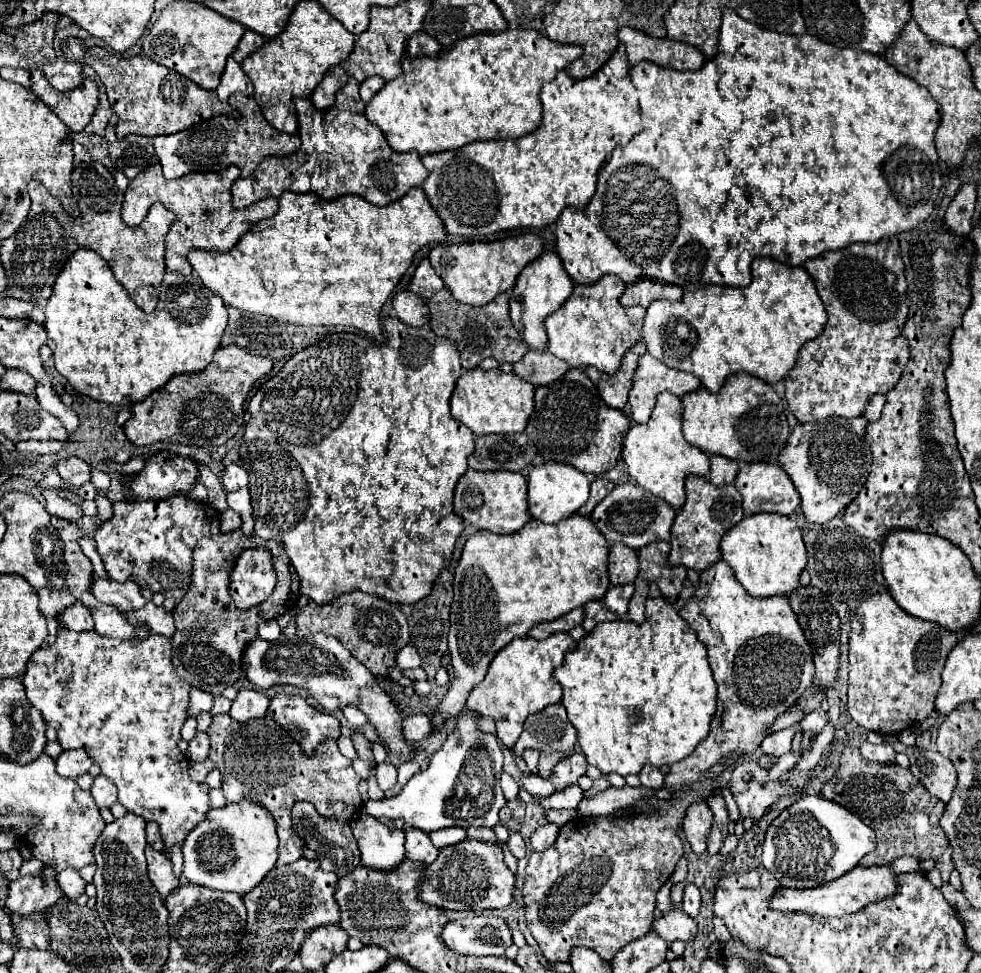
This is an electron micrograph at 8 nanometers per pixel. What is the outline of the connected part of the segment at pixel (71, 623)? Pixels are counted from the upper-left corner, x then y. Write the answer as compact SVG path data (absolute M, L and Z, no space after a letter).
M75 602L75 604L69 606L67 610L63 610L63 614L59 614L57 620L63 622L69 630L75 630L75 632L93 630L91 612L87 610L87 606L81 606L81 602Z

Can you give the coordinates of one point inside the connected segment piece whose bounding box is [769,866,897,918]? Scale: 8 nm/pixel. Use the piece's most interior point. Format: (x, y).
(858, 887)

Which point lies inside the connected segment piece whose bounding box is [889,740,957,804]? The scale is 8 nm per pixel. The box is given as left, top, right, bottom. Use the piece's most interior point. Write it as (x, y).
(935, 773)

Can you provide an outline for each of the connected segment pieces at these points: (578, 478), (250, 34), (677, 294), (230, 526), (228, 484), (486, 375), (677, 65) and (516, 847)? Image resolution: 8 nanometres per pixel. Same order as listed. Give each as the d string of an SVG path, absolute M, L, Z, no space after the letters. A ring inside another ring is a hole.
M543 462L539 466L533 466L527 478L529 478L527 480L529 482L529 512L533 518L537 518L545 524L555 524L559 520L575 514L589 498L587 476L567 464Z
M245 30L243 38L241 38L239 44L237 44L237 50L233 52L233 58L235 58L237 62L243 62L243 60L245 60L251 52L255 52L263 42L265 42L265 38L263 38L261 34L257 34L257 32L253 32L253 30Z
M637 280L635 284L627 286L623 296L619 298L623 306L643 306L647 308L653 300L657 298L669 298L669 300L679 300L683 296L683 290L679 286L671 286L671 284L663 284L663 282L655 282L655 280Z
M230 508L227 512L223 512L223 514L221 514L221 530L223 530L223 532L233 532L233 530L239 530L242 524L243 520L241 520L241 516Z
M227 464L221 482L223 482L223 486L225 486L227 492L245 488L245 486L249 484L249 482L247 482L247 472L245 472L239 464Z
M473 368L459 376L451 396L451 414L463 422L475 436L487 434L517 434L523 432L533 412L535 386L521 380L519 376L505 374L503 370L481 370Z
M619 28L619 40L627 48L631 66L641 60L651 60L663 68L697 70L705 62L705 56L691 44L683 44L671 38L651 38L649 34L643 34L635 28Z
M509 830L507 846L511 848L511 852L513 852L513 856L515 856L515 858L523 858L523 856L525 856L525 840L523 840L523 836L521 836L519 832Z

